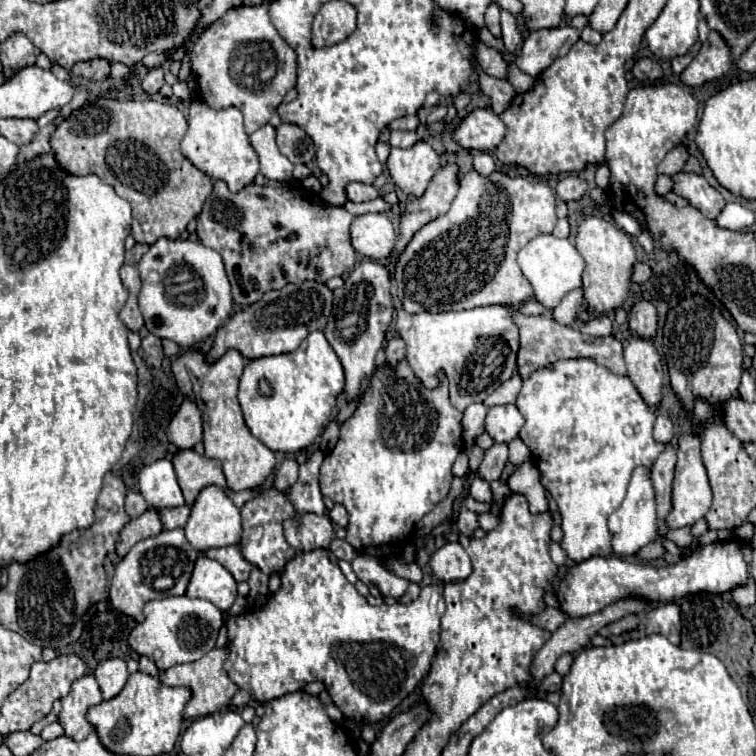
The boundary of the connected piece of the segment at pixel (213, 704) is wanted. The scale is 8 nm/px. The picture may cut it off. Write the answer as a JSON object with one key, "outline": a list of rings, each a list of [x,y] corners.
{"outline":[[[227,646],[223,648],[213,648],[211,652],[207,652],[203,658],[199,658],[197,662],[191,664],[177,664],[165,672],[161,672],[161,682],[167,686],[187,686],[191,690],[191,700],[185,706],[183,718],[193,720],[193,718],[201,718],[207,714],[215,714],[223,708],[229,706],[231,698],[235,696],[235,692],[239,690],[237,684],[233,684],[233,680],[229,680],[227,672],[223,670],[223,662],[227,660],[229,650]]]}

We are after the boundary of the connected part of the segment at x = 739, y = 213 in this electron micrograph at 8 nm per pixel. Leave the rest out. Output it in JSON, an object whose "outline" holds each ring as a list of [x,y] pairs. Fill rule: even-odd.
{"outline":[[[729,202],[727,208],[719,214],[717,224],[729,230],[749,230],[755,224],[755,216],[739,202]]]}

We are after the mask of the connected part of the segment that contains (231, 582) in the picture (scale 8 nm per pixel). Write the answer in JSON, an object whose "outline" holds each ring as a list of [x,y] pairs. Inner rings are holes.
{"outline":[[[199,556],[187,586],[187,596],[209,600],[219,610],[229,610],[237,598],[237,582],[217,560]]]}

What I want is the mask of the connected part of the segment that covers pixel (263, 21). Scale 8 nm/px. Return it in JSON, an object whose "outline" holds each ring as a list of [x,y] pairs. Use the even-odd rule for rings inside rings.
{"outline":[[[263,2],[259,6],[231,8],[225,16],[221,16],[221,20],[217,20],[217,24],[211,24],[193,46],[191,70],[195,78],[199,76],[197,84],[199,84],[201,100],[217,110],[227,106],[239,108],[245,116],[245,132],[253,134],[257,128],[269,122],[277,106],[283,102],[283,96],[295,86],[297,66],[287,66],[287,60],[289,64],[295,64],[295,54],[287,50],[287,42],[279,36],[279,32],[275,30],[269,18],[269,4]]]}

